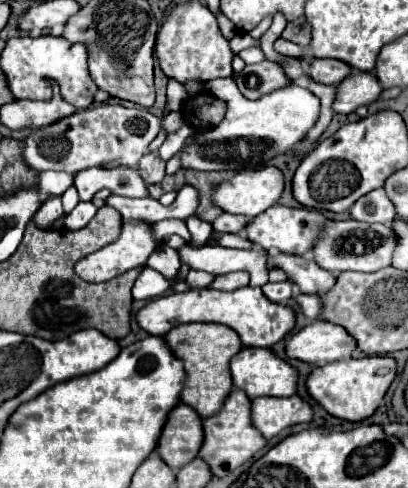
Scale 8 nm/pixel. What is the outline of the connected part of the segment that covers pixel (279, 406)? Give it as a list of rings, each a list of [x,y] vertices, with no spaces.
[[[298,395],[292,397],[260,397],[252,401],[252,423],[260,429],[260,433],[266,439],[276,437],[280,431],[296,425],[296,423],[308,423],[314,417],[314,409],[308,401],[304,401]]]

